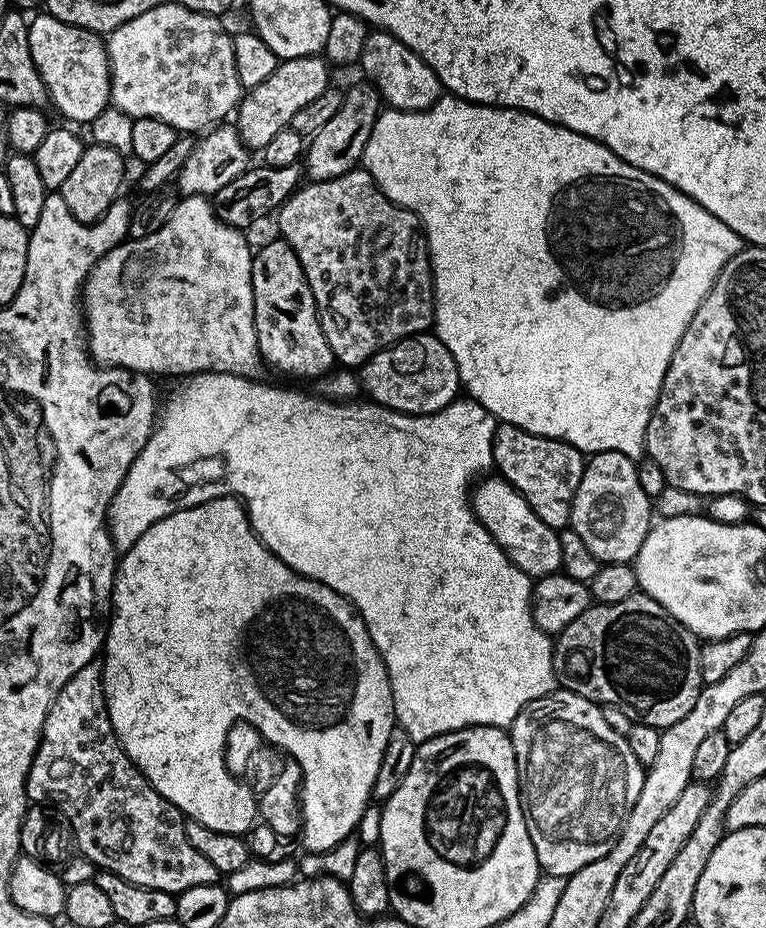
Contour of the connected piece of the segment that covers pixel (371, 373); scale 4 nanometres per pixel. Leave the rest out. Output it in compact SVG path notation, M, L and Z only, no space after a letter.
M432 332L408 336L376 352L359 367L358 375L363 393L373 403L411 416L437 413L452 404L462 388L453 355Z

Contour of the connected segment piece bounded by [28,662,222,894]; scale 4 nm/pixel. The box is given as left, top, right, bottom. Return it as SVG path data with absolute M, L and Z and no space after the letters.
M103 663L82 666L66 686L58 689L28 771L28 782L31 791L41 792L60 804L72 827L72 836L80 847L77 848L79 855L90 858L97 869L118 874L126 878L126 882L134 882L138 886L150 886L173 894L190 890L190 886L214 884L221 879L222 873L214 870L214 865L190 846L190 838L186 838L184 829L184 813L162 798L162 794L158 794L151 782L136 769L135 762L124 753L108 717Z

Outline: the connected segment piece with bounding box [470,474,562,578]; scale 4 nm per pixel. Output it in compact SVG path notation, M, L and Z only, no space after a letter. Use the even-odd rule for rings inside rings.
M488 474L473 487L470 493L472 511L483 522L488 533L504 548L504 552L525 574L533 578L549 576L562 569L562 542L560 532L546 526L538 514L522 498L514 486L499 474Z

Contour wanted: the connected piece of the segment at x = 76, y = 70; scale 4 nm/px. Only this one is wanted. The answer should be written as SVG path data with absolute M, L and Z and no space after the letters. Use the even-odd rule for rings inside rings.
M47 14L31 17L28 25L28 38L30 40L30 58L34 58L34 66L46 86L51 103L56 103L56 108L73 125L91 125L102 110L109 107L112 99L110 90L110 66L108 65L108 45L105 37L99 32L91 32L73 24L62 22L58 18Z

